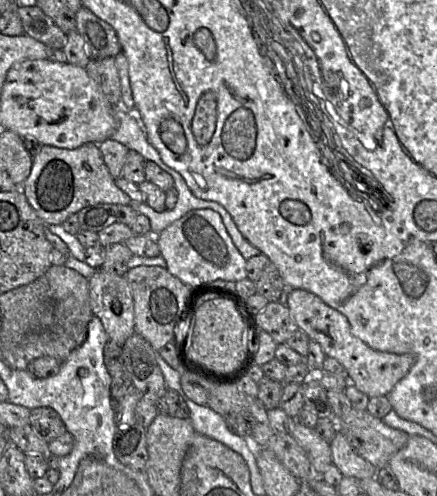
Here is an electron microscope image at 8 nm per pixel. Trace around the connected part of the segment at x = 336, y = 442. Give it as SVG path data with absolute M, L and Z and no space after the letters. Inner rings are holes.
M337 431L330 442L332 464L341 472L343 477L357 480L375 478L377 468L355 453L346 437Z

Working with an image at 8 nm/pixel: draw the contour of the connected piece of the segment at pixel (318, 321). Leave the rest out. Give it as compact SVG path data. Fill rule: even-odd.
M292 290L288 294L286 306L298 330L306 333L311 341L318 343L326 357L341 363L347 370L350 384L369 398L387 396L415 364L415 356L412 354L393 354L370 348L351 332L349 321L342 313L309 291Z

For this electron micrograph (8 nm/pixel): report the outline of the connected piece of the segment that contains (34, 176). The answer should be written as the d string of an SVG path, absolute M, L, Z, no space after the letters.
M86 143L76 149L64 149L52 146L42 146L33 158L29 176L20 187L27 201L38 217L48 225L62 225L71 215L77 214L81 209L97 204L130 205L131 198L119 189L115 179L110 175L100 152L99 144Z

